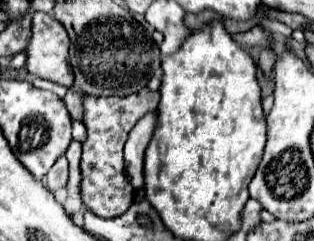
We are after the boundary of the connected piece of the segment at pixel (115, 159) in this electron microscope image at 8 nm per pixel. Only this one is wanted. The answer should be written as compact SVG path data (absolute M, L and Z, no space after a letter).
M148 87L125 97L88 95L88 105L84 105L84 125L86 125L88 137L82 143L80 195L82 195L84 207L92 211L94 215L104 217L104 219L120 217L132 205L134 191L128 183L128 177L124 175L122 149L124 149L130 129L138 123L138 119L154 111L158 107L158 101L160 101L158 91L152 91Z

